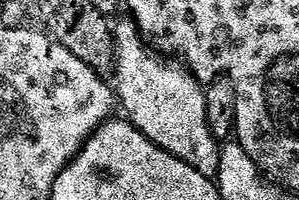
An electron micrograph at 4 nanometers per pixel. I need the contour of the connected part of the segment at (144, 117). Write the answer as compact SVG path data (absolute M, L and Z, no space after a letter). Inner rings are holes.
M125 19L112 26L113 47L115 50L115 74L117 73L117 85L115 81L115 97L125 108L124 116L136 129L151 143L155 143L163 151L175 155L183 163L191 167L204 170L205 144L209 141L209 109L205 106L205 93L200 82L193 78L193 74L180 64L158 55L147 44L144 37L137 29L132 19Z

